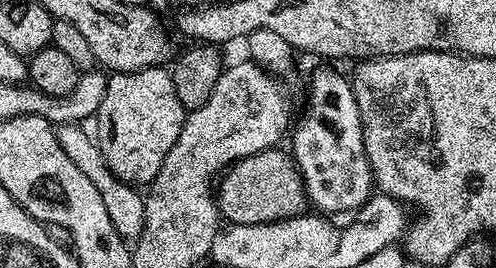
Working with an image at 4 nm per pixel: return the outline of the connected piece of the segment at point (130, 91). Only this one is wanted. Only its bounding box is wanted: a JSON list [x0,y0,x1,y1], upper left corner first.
[96,67,187,186]

